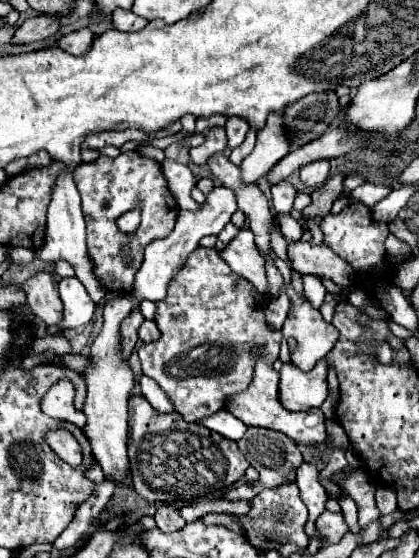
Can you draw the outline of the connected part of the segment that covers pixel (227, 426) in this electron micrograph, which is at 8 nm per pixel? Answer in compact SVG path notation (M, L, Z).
M220 409L220 411L214 413L212 417L200 419L200 425L208 427L210 431L216 431L216 433L232 439L232 441L238 441L238 439L246 433L246 425L244 425L240 419L236 419L236 417L234 417L230 411L226 411L226 409Z

